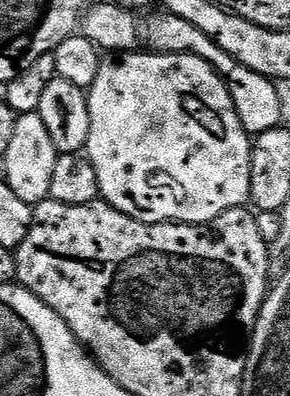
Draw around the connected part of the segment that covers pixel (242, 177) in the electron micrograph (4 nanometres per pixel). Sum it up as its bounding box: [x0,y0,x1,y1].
[85,50,253,224]

